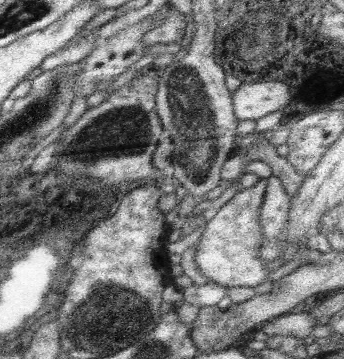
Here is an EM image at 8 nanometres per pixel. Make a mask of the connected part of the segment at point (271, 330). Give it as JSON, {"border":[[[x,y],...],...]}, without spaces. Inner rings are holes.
{"border":[[[295,310],[264,322],[258,329],[268,337],[279,334],[295,336],[302,339],[311,335],[313,326],[314,320],[306,312]]]}

